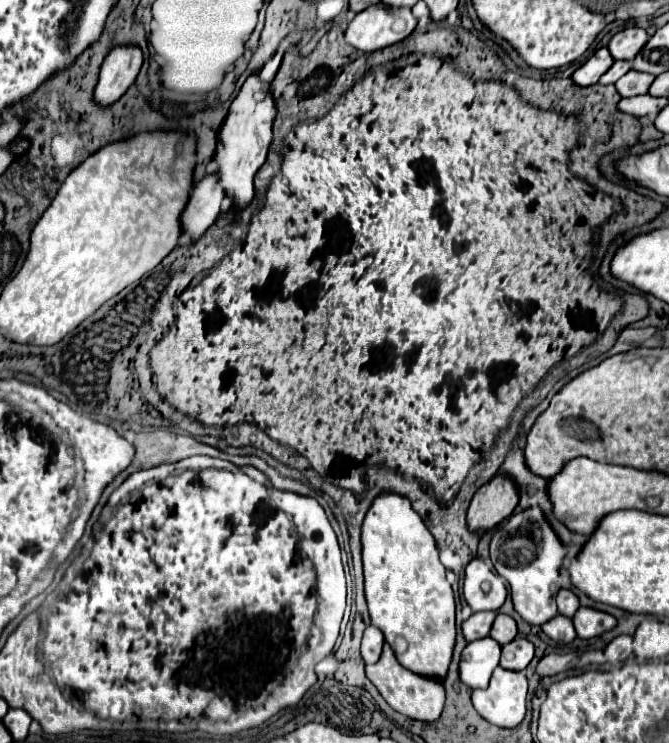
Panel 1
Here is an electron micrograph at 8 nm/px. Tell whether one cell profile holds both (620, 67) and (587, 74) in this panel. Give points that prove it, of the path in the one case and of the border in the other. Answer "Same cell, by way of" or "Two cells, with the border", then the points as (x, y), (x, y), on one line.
Two cells, with the border (599, 83), (601, 76), (603, 76), (603, 74), (605, 74), (605, 72), (607, 72), (609, 68), (611, 68), (614, 60)

